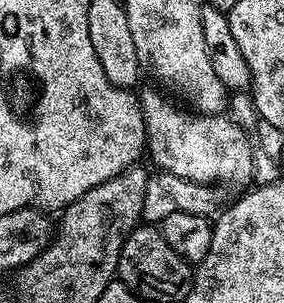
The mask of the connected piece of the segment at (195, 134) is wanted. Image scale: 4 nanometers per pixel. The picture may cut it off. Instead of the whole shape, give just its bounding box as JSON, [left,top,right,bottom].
[140,92,256,185]

